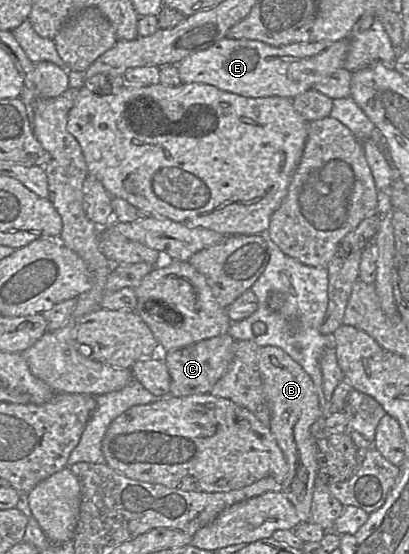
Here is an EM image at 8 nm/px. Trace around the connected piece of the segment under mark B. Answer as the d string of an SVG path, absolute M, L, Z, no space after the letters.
M260 347L258 365L263 391L271 410L270 430L288 464L281 491L294 504L301 522L309 521L318 475L316 440L311 433L312 425L322 415L318 394L311 377L281 348Z

